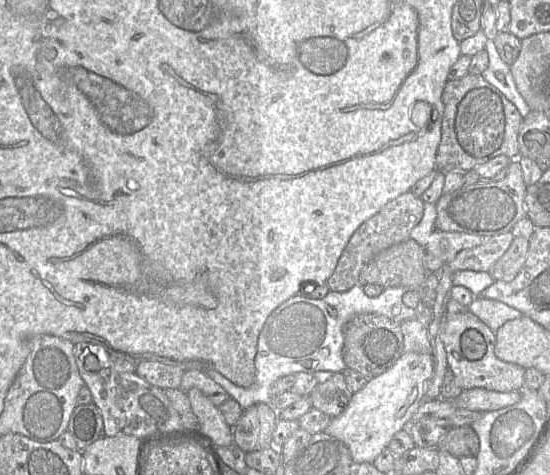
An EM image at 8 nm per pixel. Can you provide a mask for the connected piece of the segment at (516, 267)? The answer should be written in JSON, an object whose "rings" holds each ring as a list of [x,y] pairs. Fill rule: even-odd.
{"rings":[[[514,238],[505,254],[488,271],[494,280],[512,281],[524,266],[529,246],[530,239]]]}

